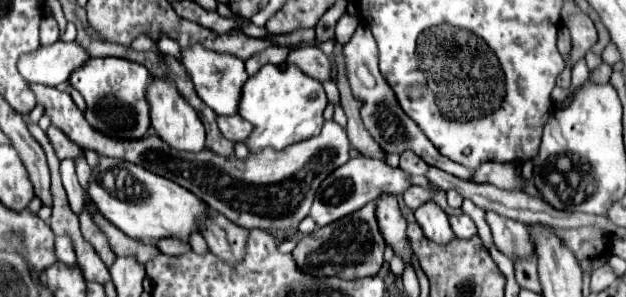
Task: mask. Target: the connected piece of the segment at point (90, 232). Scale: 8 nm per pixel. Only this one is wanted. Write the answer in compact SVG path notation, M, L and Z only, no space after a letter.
M87 210L79 216L79 220L81 220L83 238L85 238L87 242L91 242L91 246L93 246L95 252L101 256L101 260L103 260L107 266L111 266L117 256L113 254L113 250L111 250L111 246L109 246L109 240L105 238L105 234L95 226L95 222L93 222L93 218L89 218L89 212L87 212Z

